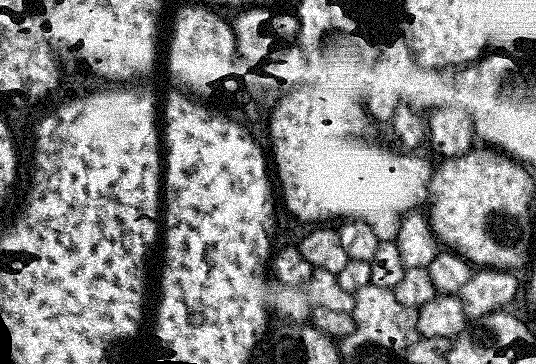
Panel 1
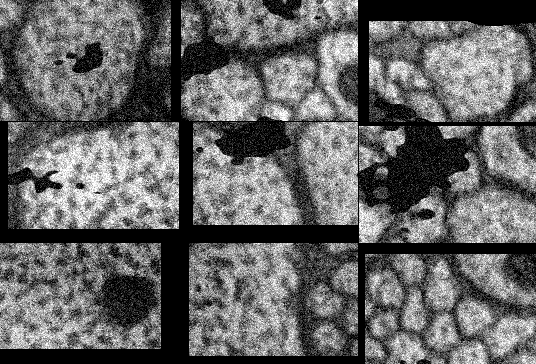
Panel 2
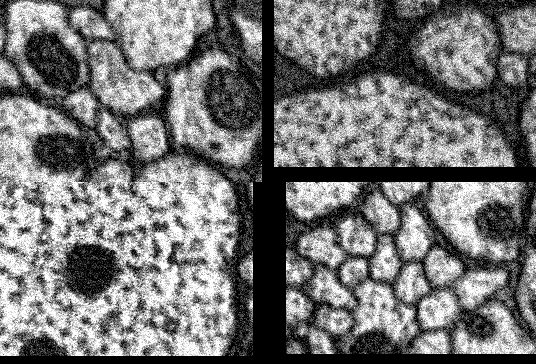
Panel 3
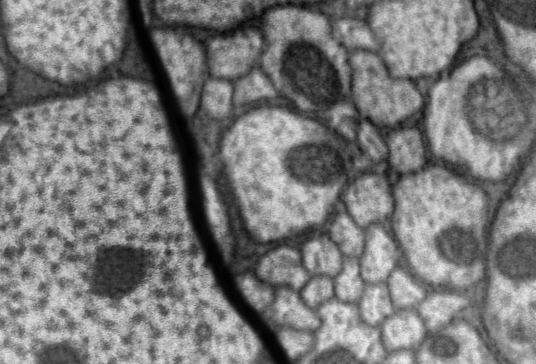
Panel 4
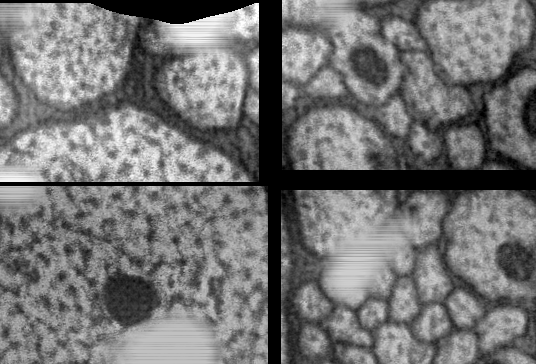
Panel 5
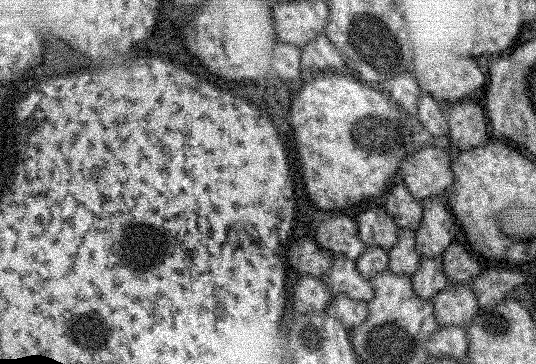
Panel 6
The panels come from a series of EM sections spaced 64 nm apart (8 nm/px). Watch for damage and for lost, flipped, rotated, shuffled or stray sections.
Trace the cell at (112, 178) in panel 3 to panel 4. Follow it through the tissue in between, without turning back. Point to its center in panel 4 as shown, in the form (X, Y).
(369, 200)

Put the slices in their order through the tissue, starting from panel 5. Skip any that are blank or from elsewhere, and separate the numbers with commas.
5, 1, 2, 3, 6, 4

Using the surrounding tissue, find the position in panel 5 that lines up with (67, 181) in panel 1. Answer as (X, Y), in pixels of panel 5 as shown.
(32, 212)

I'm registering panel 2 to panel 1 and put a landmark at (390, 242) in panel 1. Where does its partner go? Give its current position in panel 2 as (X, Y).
(417, 286)

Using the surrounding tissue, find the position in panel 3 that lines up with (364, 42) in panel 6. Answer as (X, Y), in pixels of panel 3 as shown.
(40, 62)

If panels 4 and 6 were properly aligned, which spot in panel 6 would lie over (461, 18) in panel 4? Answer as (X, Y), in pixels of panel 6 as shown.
(522, 0)

